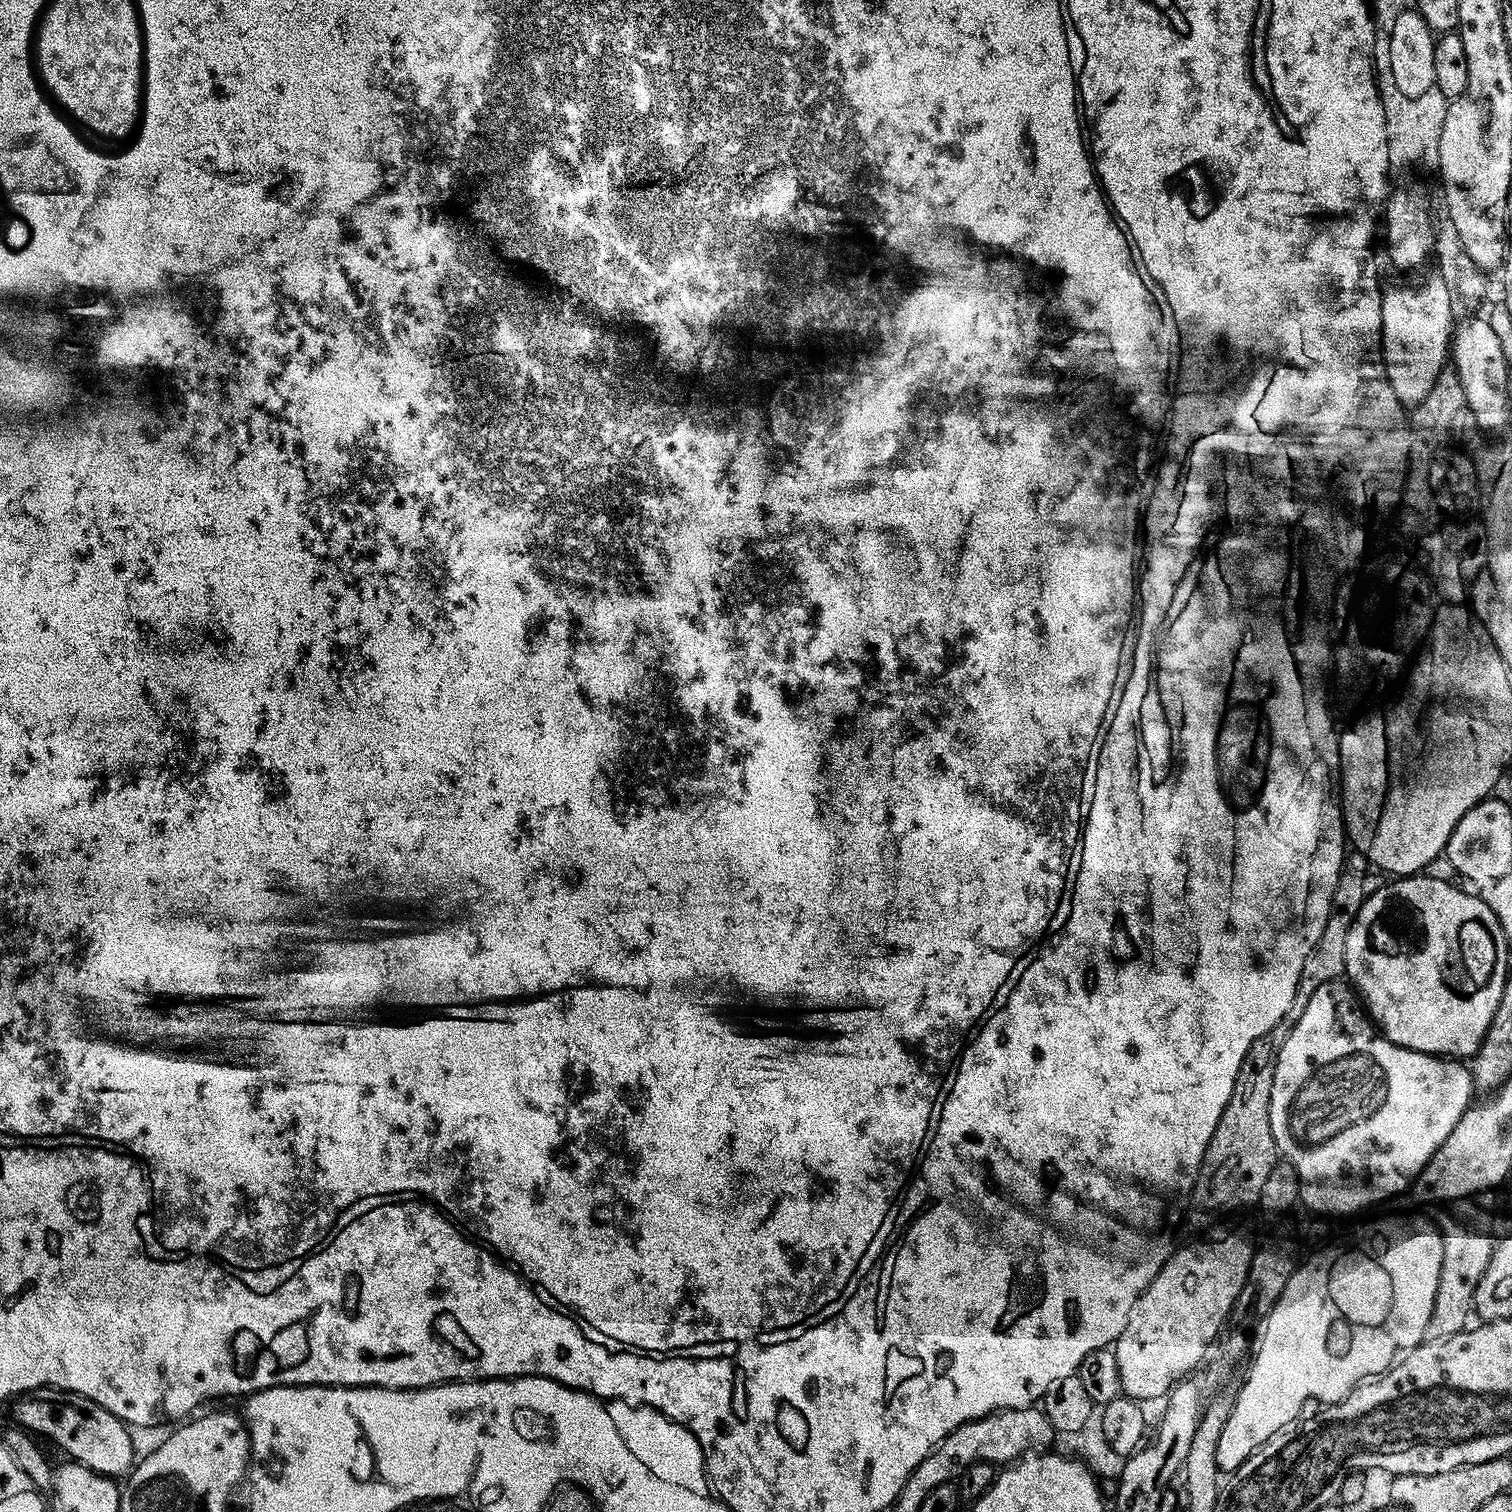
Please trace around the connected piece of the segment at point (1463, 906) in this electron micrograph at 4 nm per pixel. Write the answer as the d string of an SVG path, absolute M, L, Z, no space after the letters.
M1432 874L1393 879L1388 882L1392 884L1385 883L1370 899L1359 905L1360 913L1358 911L1355 913L1350 938L1346 938L1346 976L1351 987L1358 993L1369 1017L1390 1042L1394 1042L1406 1050L1414 1050L1427 1056L1472 1058L1483 1046L1506 990L1507 978L1510 975L1510 969L1508 969L1510 941L1506 938L1494 910L1490 910L1490 906L1479 895L1471 896L1470 893L1463 892L1462 889L1455 888L1454 885L1447 884L1444 880L1435 880L1434 877L1428 875Z

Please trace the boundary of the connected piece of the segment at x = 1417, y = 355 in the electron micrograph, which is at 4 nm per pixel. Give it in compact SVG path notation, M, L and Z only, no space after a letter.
M1441 273L1428 277L1418 286L1400 284L1383 304L1384 365L1394 386L1394 394L1406 410L1415 410L1430 396L1438 378L1446 370L1455 333L1453 310L1445 278Z

